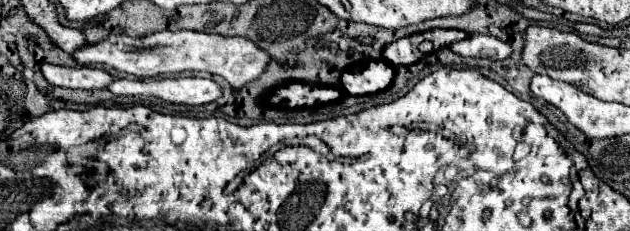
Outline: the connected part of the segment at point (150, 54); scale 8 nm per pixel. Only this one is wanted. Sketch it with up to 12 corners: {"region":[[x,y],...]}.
{"region":[[206,31],[110,35],[72,55],[140,79],[182,71],[256,81],[270,55]]}

